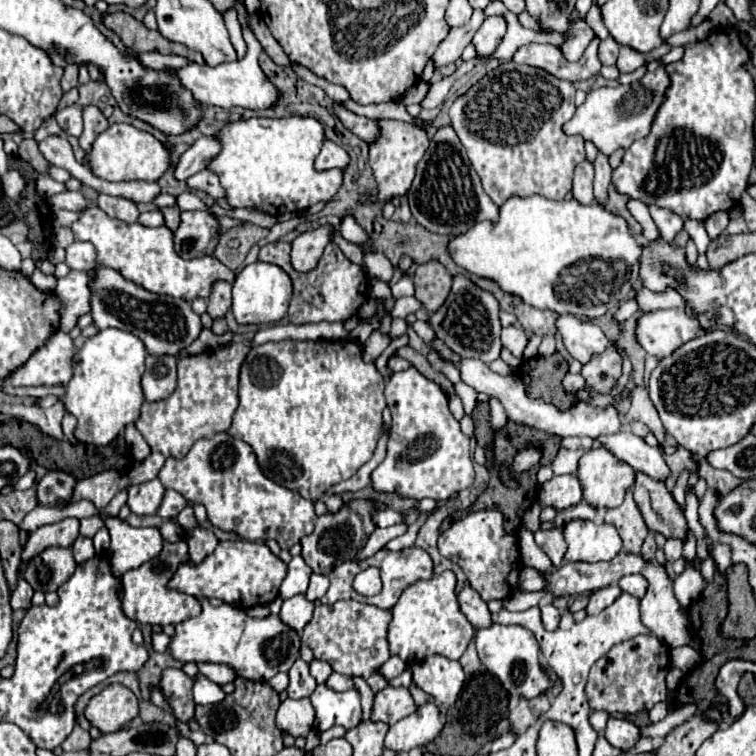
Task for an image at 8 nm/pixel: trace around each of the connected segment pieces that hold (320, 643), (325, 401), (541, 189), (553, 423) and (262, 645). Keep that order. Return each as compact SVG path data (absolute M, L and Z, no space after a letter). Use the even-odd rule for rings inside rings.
M336 601L334 605L318 605L314 609L312 621L304 627L302 643L308 645L316 659L326 661L332 671L368 679L374 671L378 671L388 659L388 639L386 631L392 621L392 613L374 605L358 603L358 601Z
M286 339L286 341L268 341L260 347L252 347L246 355L246 359L242 361L240 367L240 405L234 411L232 417L232 425L228 429L228 433L236 439L242 439L244 443L248 443L252 447L252 451L256 453L258 465L262 469L262 473L276 481L278 485L292 489L296 493L300 493L304 499L316 501L320 499L332 485L344 481L346 477L352 477L374 453L376 443L378 443L378 433L382 431L382 411L386 407L384 401L384 385L386 379L382 377L382 373L376 369L376 365L370 361L366 363L362 359L362 345L358 341L294 341L294 339Z
M508 61L486 73L478 83L468 89L468 93L460 95L454 101L454 105L450 107L452 127L466 147L472 167L482 179L484 191L496 205L502 205L514 195L544 195L548 199L564 199L564 195L572 189L572 173L576 165L586 158L584 139L578 135L566 135L562 131L562 125L570 121L576 111L574 93L576 89L570 81L558 79L538 67Z
M436 339L432 341L432 345L436 347L436 351L440 353L442 359L446 361L452 361L454 365L458 365L460 369L460 375L462 375L462 381L470 387L474 387L476 391L482 391L482 393L488 393L490 397L496 397L502 407L506 409L506 415L510 421L518 423L518 425L528 425L528 427L534 427L538 431L544 431L548 435L558 435L558 437L598 437L598 435L608 435L608 433L618 433L620 427L622 427L622 421L620 421L620 413L616 411L616 407L592 407L592 405L586 405L586 403L574 403L570 409L566 411L558 411L554 405L548 405L544 403L542 399L530 399L526 397L526 389L524 389L524 383L520 377L514 377L514 375L498 375L494 371L490 371L490 367L478 359L464 359L460 355L456 355L452 349L448 349L444 345L444 341Z
M210 603L202 605L202 613L198 617L186 619L176 625L174 637L170 639L168 651L180 663L228 663L236 669L240 677L250 681L268 681L280 671L288 671L292 663L298 659L300 637L294 629L290 629L278 615L270 615L266 619L254 619L246 615L242 609L222 603L212 607Z

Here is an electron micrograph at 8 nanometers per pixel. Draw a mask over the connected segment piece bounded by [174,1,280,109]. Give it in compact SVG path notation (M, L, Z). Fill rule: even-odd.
M236 3L236 11L238 11L238 19L242 25L242 33L244 39L248 43L248 53L244 59L228 63L228 65L218 65L218 67L208 67L208 65L196 65L190 63L182 69L174 69L174 73L180 77L180 83L190 89L194 93L194 99L200 101L202 105L216 105L216 107L244 107L244 109L270 109L280 101L280 93L278 87L262 73L260 65L258 65L258 51L254 49L262 49L262 45L258 43L258 39L254 37L250 25L248 25L248 17L250 13L246 11L244 3Z

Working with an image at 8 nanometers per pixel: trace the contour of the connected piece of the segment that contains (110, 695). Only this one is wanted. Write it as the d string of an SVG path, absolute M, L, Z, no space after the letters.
M112 683L106 689L102 689L88 701L84 709L84 717L100 733L114 733L126 723L130 723L136 715L138 699L128 687L120 683Z

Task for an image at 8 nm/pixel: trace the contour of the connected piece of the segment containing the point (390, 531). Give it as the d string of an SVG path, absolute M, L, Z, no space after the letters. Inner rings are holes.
M400 523L400 525L392 525L392 527L386 527L386 529L380 529L376 527L374 533L368 537L368 543L364 545L364 549L358 553L360 559L366 559L366 557L372 557L378 549L382 549L390 539L402 535L406 531L406 525Z

